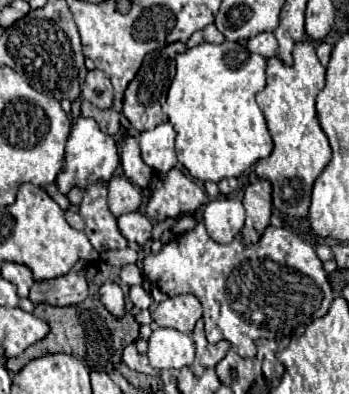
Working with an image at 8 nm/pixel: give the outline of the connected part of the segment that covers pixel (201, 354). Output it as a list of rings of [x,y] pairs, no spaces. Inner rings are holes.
[[[202,320],[196,322],[196,328],[194,328],[192,336],[194,336],[196,348],[192,372],[196,376],[202,376],[202,372],[206,368],[214,368],[216,366],[217,362],[227,354],[228,349],[213,345],[206,340],[206,336],[204,336],[204,322]]]

